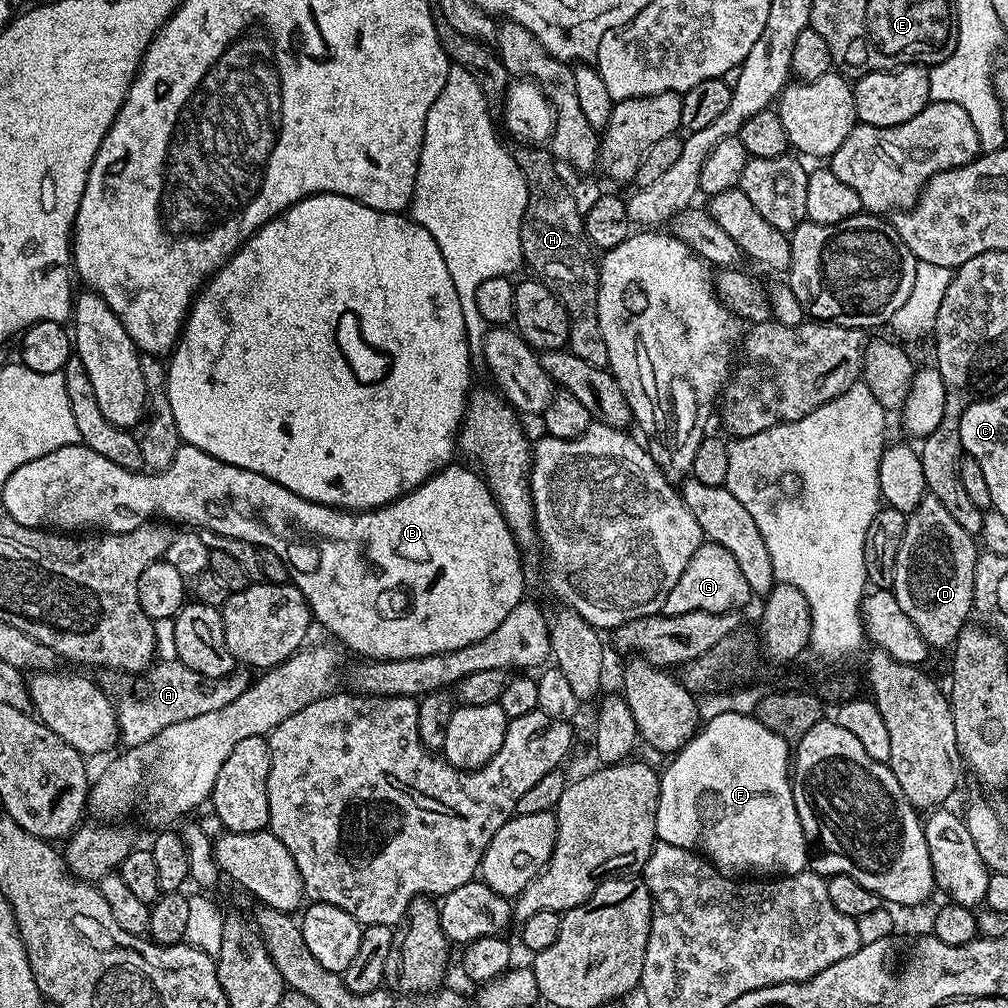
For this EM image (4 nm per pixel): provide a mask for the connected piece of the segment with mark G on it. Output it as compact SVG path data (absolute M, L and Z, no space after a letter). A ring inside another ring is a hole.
M701 542L698 550L694 550L694 558L686 562L686 570L682 570L682 578L674 582L674 590L666 594L663 615L677 616L694 610L703 612L730 612L744 610L754 597L742 570L738 570L738 561L726 546L718 546L711 542Z

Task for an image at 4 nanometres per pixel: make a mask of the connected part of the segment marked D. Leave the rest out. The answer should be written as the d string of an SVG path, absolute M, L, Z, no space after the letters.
M931 494L921 498L920 505L913 512L907 513L906 530L902 534L902 546L898 546L898 562L894 566L894 582L890 589L898 598L898 606L902 606L906 618L918 626L918 634L933 649L944 648L956 643L956 635L969 623L969 616L973 613L972 591L974 590L974 570L978 544L973 536L934 498Z

